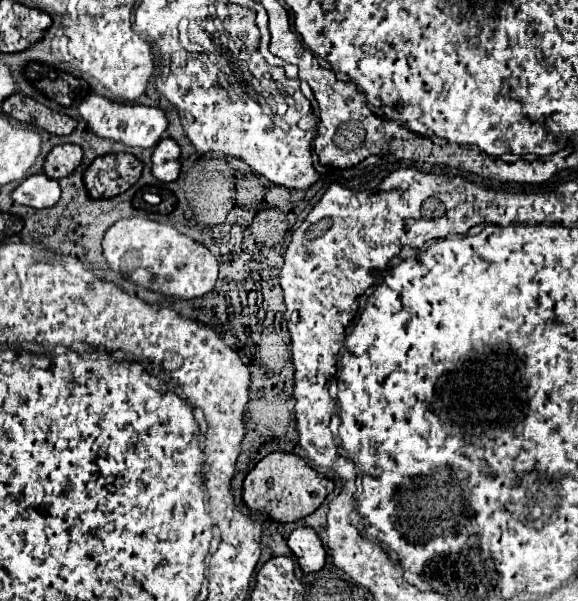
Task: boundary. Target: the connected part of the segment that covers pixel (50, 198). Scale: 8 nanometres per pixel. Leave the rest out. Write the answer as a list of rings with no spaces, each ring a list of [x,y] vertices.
[[[32,174],[10,196],[22,206],[50,208],[60,200],[60,184],[44,174]]]

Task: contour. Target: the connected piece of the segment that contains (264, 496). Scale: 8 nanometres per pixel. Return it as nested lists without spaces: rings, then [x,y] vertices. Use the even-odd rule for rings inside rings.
[[[272,452],[246,474],[242,498],[252,512],[266,512],[276,522],[296,522],[312,514],[332,490],[334,482],[316,474],[300,456]]]

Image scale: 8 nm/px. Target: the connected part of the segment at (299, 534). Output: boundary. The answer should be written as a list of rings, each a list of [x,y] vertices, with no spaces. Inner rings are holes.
[[[296,528],[288,536],[288,546],[294,552],[294,556],[298,558],[302,572],[306,572],[306,574],[318,572],[326,562],[324,546],[312,528]]]

